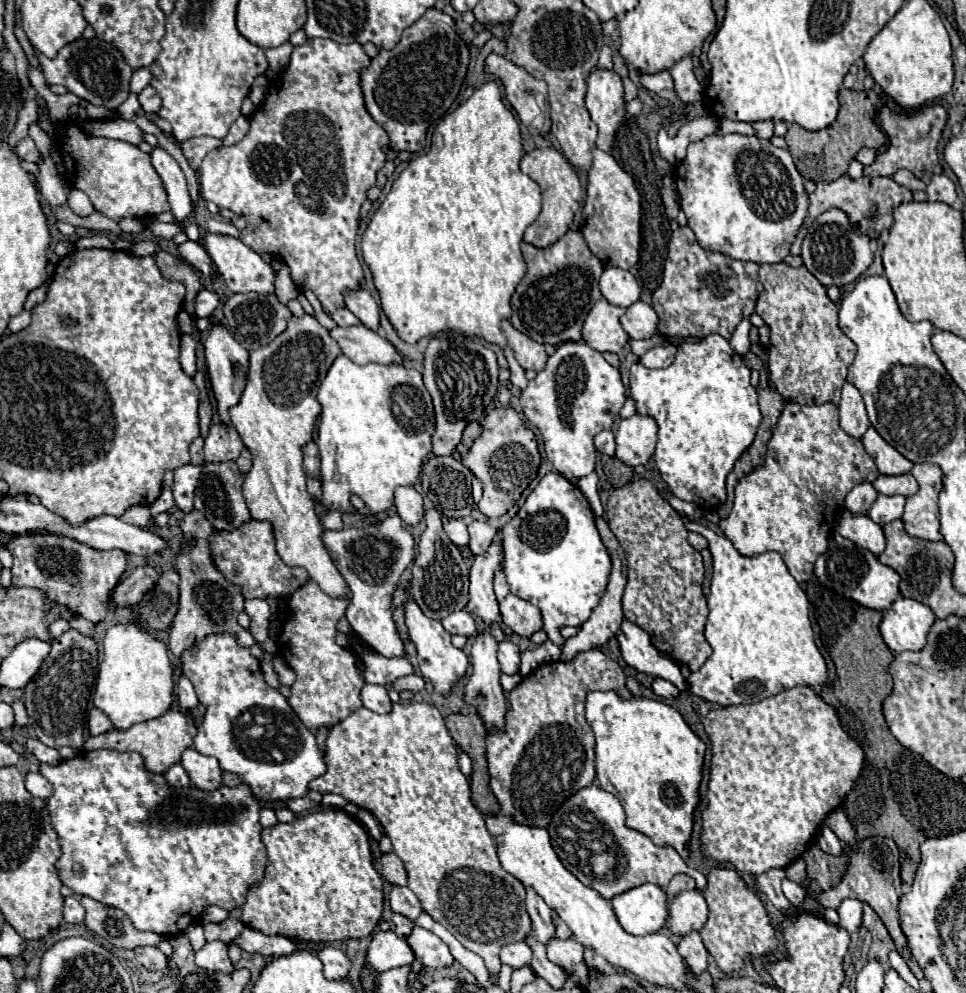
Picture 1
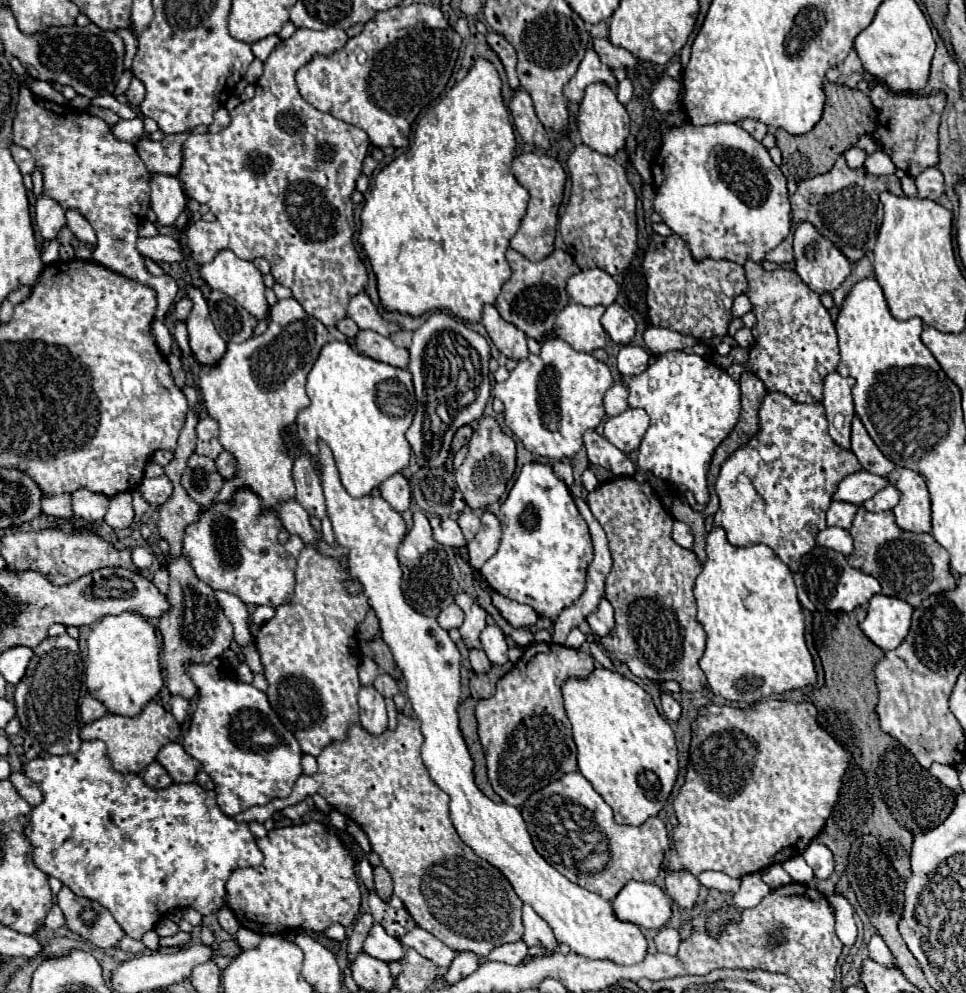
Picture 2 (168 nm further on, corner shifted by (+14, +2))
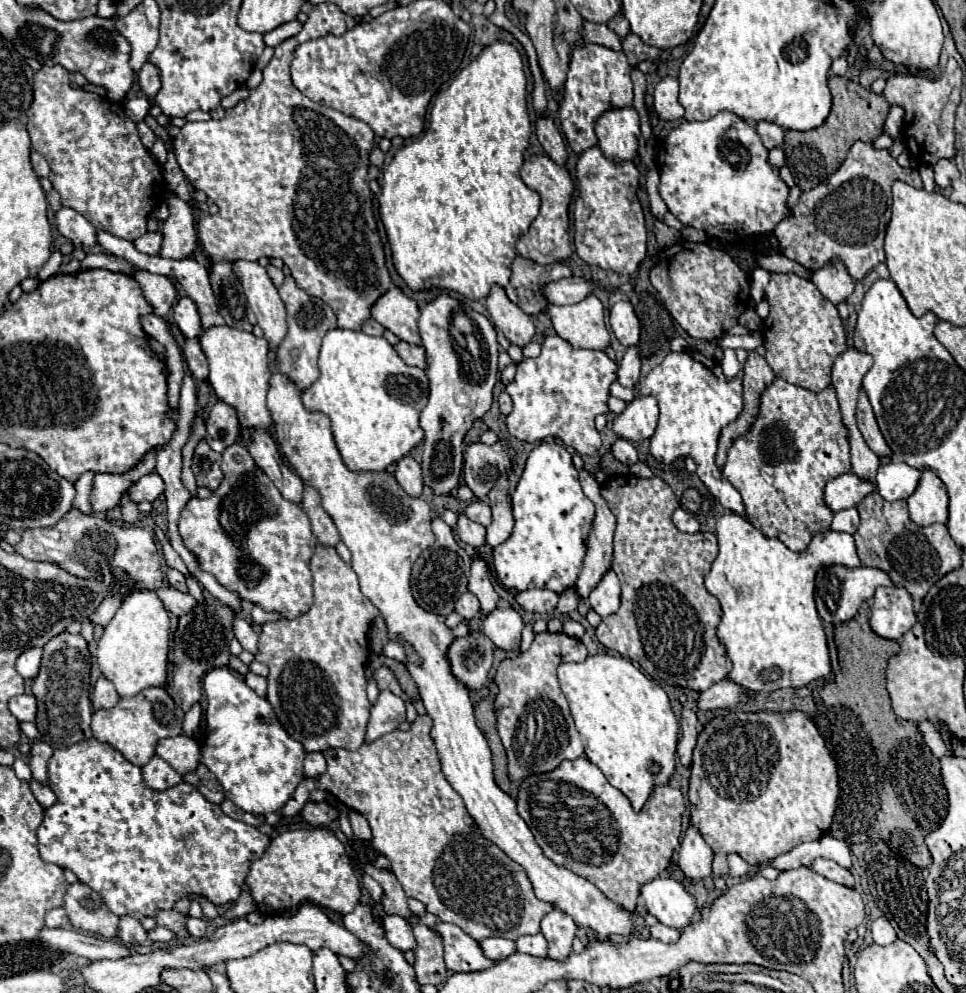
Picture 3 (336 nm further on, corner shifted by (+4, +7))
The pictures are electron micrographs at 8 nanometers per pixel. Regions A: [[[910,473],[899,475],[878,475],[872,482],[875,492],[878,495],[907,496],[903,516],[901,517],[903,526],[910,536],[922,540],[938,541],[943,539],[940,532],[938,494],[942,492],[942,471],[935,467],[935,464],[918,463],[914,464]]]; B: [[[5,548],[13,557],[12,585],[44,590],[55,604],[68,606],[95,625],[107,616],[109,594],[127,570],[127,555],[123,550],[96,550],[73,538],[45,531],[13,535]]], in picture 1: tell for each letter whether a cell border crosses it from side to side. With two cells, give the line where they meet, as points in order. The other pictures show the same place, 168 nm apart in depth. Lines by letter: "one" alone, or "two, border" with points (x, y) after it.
A: two, border (911, 473), (918, 484), (918, 489), (907, 497)
B: one

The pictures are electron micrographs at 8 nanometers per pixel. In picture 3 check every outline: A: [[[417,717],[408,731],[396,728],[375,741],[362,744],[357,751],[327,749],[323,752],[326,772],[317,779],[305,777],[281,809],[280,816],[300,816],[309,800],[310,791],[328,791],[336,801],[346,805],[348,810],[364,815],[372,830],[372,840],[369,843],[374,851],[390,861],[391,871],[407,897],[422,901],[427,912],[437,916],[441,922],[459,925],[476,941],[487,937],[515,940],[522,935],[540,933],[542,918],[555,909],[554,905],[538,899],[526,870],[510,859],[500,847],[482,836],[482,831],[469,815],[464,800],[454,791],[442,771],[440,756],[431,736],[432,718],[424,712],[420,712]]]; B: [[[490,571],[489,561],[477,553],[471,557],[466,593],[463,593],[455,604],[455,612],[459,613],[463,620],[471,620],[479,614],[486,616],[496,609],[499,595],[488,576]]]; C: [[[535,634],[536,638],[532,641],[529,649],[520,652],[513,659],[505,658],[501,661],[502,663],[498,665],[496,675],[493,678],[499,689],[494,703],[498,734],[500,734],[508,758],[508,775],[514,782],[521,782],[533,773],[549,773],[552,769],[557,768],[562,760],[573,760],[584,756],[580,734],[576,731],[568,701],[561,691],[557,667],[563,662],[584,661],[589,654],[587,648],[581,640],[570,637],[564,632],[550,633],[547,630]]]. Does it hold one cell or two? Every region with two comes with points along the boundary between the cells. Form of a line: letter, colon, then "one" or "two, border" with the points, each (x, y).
A: one
B: two, border (467, 590), (479, 601), (481, 614)
C: one

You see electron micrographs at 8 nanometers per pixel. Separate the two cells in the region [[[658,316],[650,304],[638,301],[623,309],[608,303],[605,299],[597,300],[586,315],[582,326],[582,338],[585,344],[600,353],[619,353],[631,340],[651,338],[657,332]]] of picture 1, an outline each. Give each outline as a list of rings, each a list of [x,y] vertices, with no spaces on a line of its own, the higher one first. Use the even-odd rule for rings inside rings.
[[[597,300],[586,315],[582,326],[582,338],[585,344],[600,353],[619,353],[629,343],[629,336],[620,325],[625,309]]]
[[[638,301],[625,308],[620,325],[631,340],[651,338],[657,332],[658,316],[650,304]]]

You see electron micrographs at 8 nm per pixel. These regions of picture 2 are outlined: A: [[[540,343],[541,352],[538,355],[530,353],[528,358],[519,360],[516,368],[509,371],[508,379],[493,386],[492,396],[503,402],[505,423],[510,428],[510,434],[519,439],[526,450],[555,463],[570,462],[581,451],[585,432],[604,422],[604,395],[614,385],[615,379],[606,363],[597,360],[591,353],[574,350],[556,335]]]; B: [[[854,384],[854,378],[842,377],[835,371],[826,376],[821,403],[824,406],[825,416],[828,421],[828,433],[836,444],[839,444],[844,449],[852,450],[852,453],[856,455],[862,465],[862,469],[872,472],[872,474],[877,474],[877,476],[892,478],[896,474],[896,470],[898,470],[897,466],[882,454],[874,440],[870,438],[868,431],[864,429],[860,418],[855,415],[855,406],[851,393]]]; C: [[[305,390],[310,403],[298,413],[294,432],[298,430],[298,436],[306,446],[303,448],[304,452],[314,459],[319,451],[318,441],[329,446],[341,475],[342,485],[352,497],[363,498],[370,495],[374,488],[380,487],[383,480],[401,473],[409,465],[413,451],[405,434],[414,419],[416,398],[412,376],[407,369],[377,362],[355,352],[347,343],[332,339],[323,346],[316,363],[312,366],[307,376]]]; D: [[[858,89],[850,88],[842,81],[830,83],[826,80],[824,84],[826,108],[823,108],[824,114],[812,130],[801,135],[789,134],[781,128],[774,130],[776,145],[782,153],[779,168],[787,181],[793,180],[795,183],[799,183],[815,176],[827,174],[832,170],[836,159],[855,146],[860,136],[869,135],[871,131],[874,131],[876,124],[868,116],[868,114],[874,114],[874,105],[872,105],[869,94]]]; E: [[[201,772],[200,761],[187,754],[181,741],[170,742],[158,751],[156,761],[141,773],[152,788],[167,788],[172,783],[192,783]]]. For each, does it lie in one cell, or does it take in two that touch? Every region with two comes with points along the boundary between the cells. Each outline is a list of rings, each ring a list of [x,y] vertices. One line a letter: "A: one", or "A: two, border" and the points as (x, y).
A: one
B: two, border (855, 415), (850, 423), (849, 448)
C: one
D: one
E: two, border (156, 761), (163, 767), (173, 782)

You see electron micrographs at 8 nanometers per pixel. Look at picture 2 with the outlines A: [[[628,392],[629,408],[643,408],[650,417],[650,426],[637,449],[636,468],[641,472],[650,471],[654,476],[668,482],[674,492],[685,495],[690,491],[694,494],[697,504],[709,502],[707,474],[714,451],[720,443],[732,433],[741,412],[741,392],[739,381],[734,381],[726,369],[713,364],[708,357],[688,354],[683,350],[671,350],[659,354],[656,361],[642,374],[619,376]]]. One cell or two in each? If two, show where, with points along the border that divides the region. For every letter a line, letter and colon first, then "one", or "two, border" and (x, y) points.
A: one

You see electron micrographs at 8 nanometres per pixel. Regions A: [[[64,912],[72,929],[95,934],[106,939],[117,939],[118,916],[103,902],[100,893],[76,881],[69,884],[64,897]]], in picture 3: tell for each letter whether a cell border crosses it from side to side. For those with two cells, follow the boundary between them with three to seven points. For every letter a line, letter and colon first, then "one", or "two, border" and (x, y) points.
A: one

